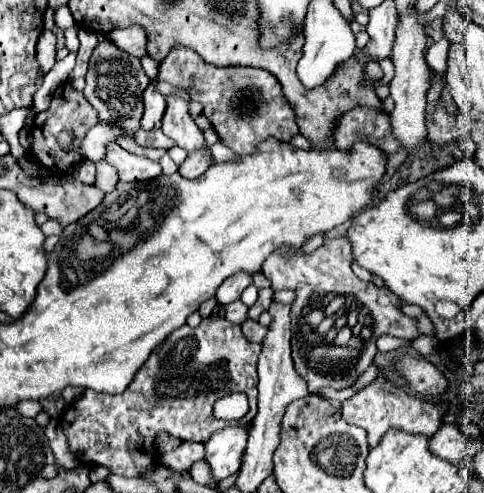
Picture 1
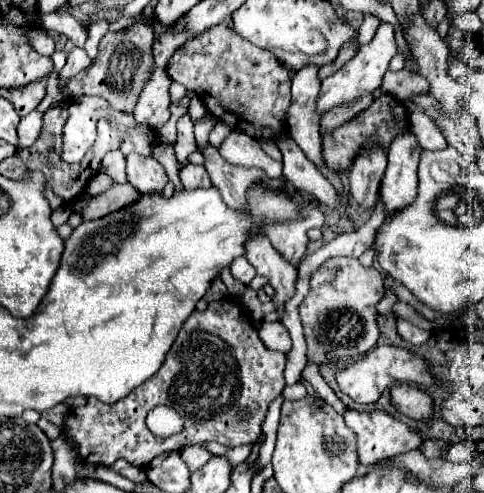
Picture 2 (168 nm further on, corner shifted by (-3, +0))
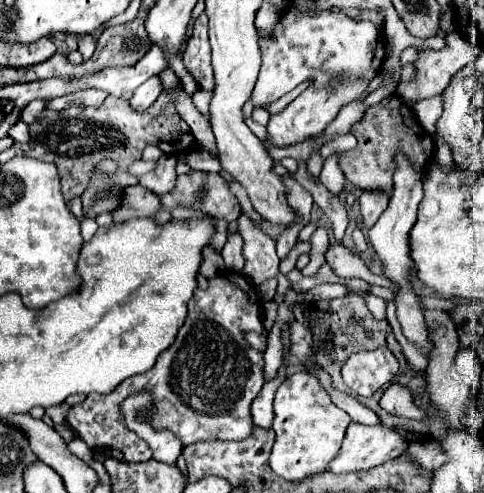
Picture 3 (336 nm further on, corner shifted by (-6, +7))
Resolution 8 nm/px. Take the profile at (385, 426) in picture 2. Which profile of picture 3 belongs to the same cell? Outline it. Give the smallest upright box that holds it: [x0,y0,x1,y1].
[327,423,407,473]

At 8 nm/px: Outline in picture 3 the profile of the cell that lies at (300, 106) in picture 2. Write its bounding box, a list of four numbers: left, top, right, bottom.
[321,157,347,195]

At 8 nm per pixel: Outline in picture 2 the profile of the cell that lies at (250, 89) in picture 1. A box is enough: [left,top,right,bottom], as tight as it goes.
[168,24,290,140]

